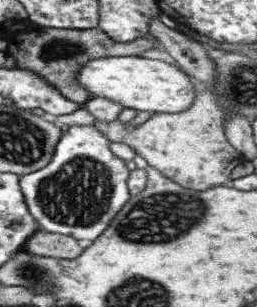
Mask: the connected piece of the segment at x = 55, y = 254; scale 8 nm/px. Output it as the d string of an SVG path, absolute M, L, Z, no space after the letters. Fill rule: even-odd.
M36 229L26 238L22 251L40 257L72 259L72 257L76 258L83 251L76 242L76 239L72 239L67 235L48 233Z

